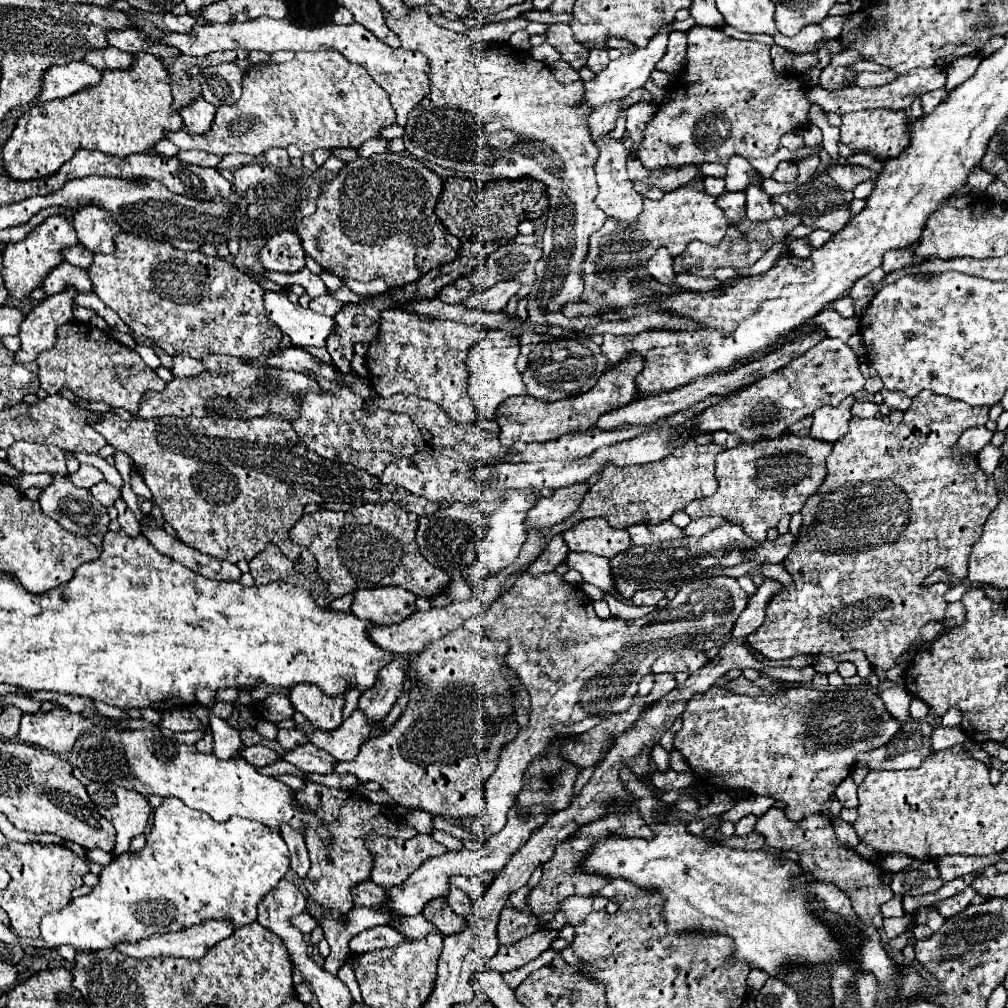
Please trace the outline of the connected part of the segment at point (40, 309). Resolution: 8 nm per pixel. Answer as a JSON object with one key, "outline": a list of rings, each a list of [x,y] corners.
{"outline":[[[67,287],[63,293],[49,295],[29,311],[20,325],[19,337],[21,349],[15,353],[15,361],[35,361],[41,351],[47,351],[55,345],[55,329],[61,323],[73,319],[73,297],[77,289]]]}

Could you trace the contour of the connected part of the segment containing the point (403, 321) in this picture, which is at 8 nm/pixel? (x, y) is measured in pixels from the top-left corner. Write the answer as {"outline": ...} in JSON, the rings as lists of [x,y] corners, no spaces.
{"outline":[[[401,309],[381,311],[381,327],[375,341],[367,349],[369,379],[381,397],[395,393],[417,395],[437,403],[453,421],[471,423],[475,407],[467,393],[469,369],[465,357],[469,349],[487,335],[489,329],[479,325],[463,325],[455,321],[429,321],[407,315]]]}

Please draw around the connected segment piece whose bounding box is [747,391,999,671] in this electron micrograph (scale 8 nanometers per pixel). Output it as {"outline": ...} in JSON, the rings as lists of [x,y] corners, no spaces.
{"outline":[[[921,391],[917,397],[913,397],[911,407],[905,411],[905,415],[899,423],[881,421],[881,419],[875,419],[875,417],[873,419],[853,417],[849,421],[849,433],[833,445],[833,451],[827,457],[827,477],[825,477],[823,485],[819,487],[819,491],[815,495],[811,495],[807,499],[807,503],[801,509],[803,525],[801,525],[797,543],[791,549],[791,553],[783,559],[783,567],[793,577],[793,583],[785,585],[771,599],[771,603],[767,605],[767,611],[765,611],[763,625],[747,637],[747,643],[757,653],[761,653],[763,657],[767,657],[771,661],[791,659],[795,655],[827,655],[827,657],[833,657],[833,655],[839,655],[839,653],[845,653],[845,651],[859,649],[867,655],[869,663],[875,669],[887,671],[889,667],[895,667],[895,661],[919,639],[921,627],[929,621],[941,621],[943,615],[945,615],[945,609],[947,609],[947,603],[945,603],[943,595],[951,587],[947,583],[937,583],[937,585],[931,585],[931,587],[923,587],[921,585],[923,579],[929,577],[929,573],[933,573],[937,567],[943,567],[949,573],[957,575],[959,579],[965,579],[967,577],[967,559],[969,559],[969,553],[971,553],[971,545],[975,541],[979,541],[987,517],[991,515],[991,511],[999,503],[995,481],[993,481],[991,475],[983,473],[983,469],[979,467],[977,457],[955,449],[957,439],[961,437],[961,433],[965,429],[985,425],[987,421],[989,421],[989,407],[987,405],[985,407],[971,407],[963,401],[957,401],[957,399],[951,399],[951,397],[945,397],[945,395],[935,395],[931,391]]]}

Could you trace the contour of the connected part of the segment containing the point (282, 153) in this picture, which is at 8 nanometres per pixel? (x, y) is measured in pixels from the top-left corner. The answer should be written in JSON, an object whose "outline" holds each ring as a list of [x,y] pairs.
{"outline":[[[269,149],[265,153],[265,161],[273,169],[285,169],[285,167],[289,167],[289,155],[287,155],[285,149]]]}

